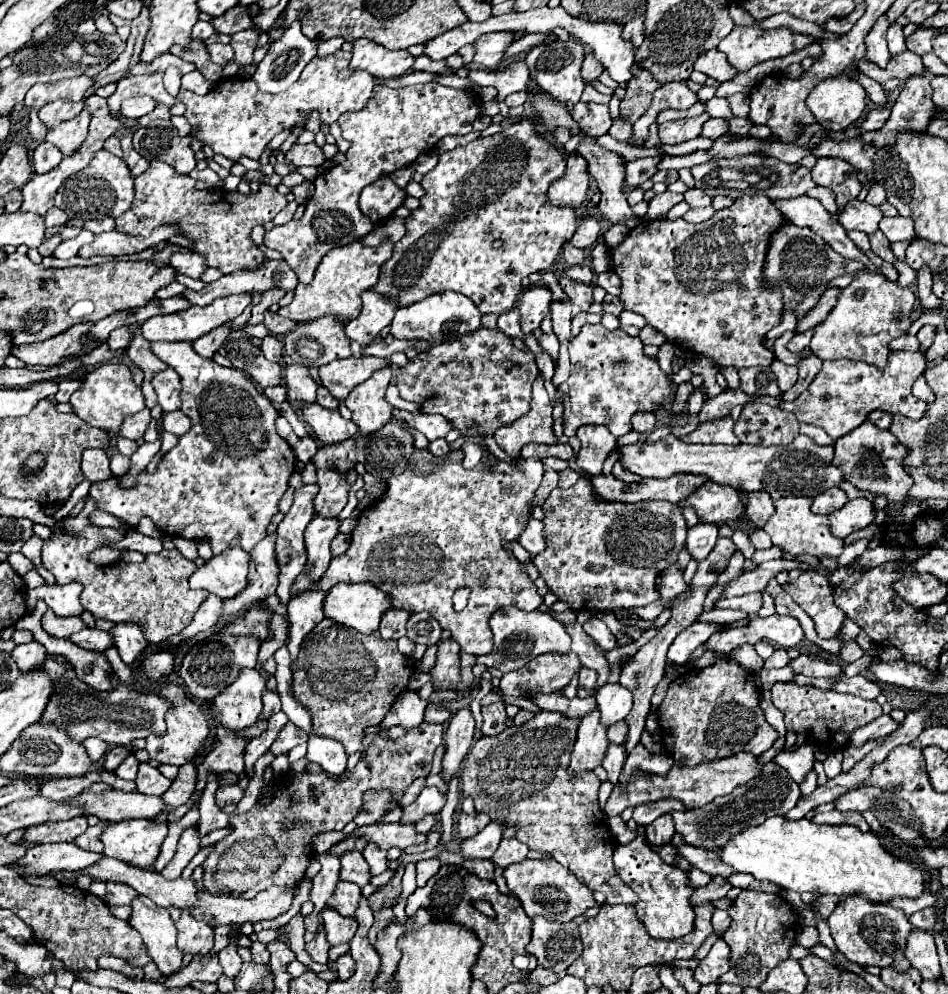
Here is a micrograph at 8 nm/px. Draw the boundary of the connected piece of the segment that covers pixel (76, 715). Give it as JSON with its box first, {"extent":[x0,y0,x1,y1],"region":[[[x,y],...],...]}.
{"extent":[42,655,170,745],"region":[[[48,655],[44,661],[44,673],[52,677],[54,691],[42,713],[42,721],[52,721],[52,725],[64,729],[74,741],[82,743],[88,737],[100,737],[108,745],[130,745],[138,737],[144,739],[150,733],[162,735],[166,731],[164,713],[170,705],[156,695],[142,695],[126,685],[118,685],[114,691],[96,693],[76,677],[70,661],[60,663],[52,655]]]}

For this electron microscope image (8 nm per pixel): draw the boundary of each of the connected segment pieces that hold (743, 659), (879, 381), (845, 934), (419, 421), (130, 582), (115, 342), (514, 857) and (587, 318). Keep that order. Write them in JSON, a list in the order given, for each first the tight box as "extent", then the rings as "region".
[{"extent":[732,644,764,673],"region":[[[749,644],[733,650],[732,658],[751,673],[758,673],[764,665],[763,659],[756,653],[754,647]]]},{"extent":[780,351,926,439],"region":[[[894,351],[890,353],[888,365],[876,369],[862,361],[824,361],[820,373],[814,377],[810,387],[802,391],[794,401],[780,403],[782,409],[792,411],[800,423],[812,423],[822,427],[832,439],[838,439],[862,425],[870,411],[884,409],[888,413],[900,413],[918,421],[926,409],[926,403],[912,395],[914,381],[924,373],[926,361],[922,353]]]},{"extent":[828,895,912,971],"region":[[[852,895],[842,899],[836,909],[828,917],[828,925],[834,937],[834,943],[838,951],[842,951],[850,961],[866,967],[892,967],[896,971],[910,969],[912,965],[904,957],[904,945],[908,941],[908,933],[912,931],[912,925],[902,909],[888,907],[888,905],[876,905],[870,903],[864,897]]]},{"extent":[394,409,452,441],"region":[[[394,409],[394,417],[400,421],[406,421],[410,427],[418,429],[428,437],[428,441],[434,441],[438,437],[446,437],[446,433],[452,429],[452,421],[442,419],[440,415],[428,415],[428,413],[418,413],[412,415],[408,411],[398,411]]]},{"extent":[42,495,210,643],"region":[[[92,495],[86,497],[84,509],[76,517],[62,517],[64,531],[52,531],[52,537],[44,541],[42,565],[56,577],[56,583],[64,585],[78,581],[84,585],[80,595],[82,607],[96,619],[110,619],[114,623],[132,621],[140,625],[150,643],[160,643],[170,635],[180,633],[194,617],[200,603],[210,595],[208,591],[192,591],[188,587],[190,575],[196,571],[194,561],[188,561],[178,549],[146,555],[142,563],[118,561],[112,565],[96,565],[88,557],[94,549],[114,541],[122,541],[124,535],[116,529],[104,529],[90,523],[90,513],[96,509]]]},{"extent":[108,325,132,349],"region":[[[124,325],[124,327],[114,329],[114,331],[110,333],[108,345],[110,345],[110,349],[126,349],[128,343],[130,343],[130,339],[132,339],[132,331],[130,331],[130,327]]]},{"extent":[492,839,528,867],"region":[[[502,839],[496,853],[492,855],[492,863],[496,867],[508,867],[512,863],[520,863],[524,861],[528,855],[528,845],[520,843],[518,839]]]},{"extent":[571,313,600,337],"region":[[[579,313],[576,315],[572,319],[571,337],[576,336],[586,323],[600,323],[600,315],[592,315],[592,313]]]}]

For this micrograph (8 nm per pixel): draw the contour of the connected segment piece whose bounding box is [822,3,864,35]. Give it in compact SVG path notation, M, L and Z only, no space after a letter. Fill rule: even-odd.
M864 3L862 5L856 5L856 9L848 15L848 17L840 17L840 19L832 19L828 23L822 25L824 31L830 31L830 33L836 33L836 35L844 35L852 29L852 25L862 17L864 13Z

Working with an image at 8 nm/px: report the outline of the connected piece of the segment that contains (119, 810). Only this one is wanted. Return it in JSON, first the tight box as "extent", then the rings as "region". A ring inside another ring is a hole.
{"extent":[80,789,164,821],"region":[[[116,789],[104,791],[104,795],[82,793],[80,803],[86,807],[86,815],[96,815],[108,821],[124,821],[124,819],[150,819],[164,809],[160,797],[150,797],[142,793],[124,793]]]}

